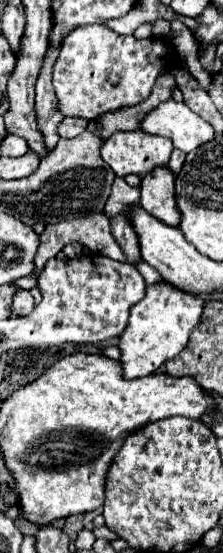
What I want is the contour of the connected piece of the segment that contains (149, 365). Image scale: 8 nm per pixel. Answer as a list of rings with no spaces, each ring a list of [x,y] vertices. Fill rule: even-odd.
[[[156,282],[146,290],[146,296],[130,308],[130,320],[120,336],[120,352],[122,352],[122,368],[124,378],[142,378],[156,372],[166,360],[178,356],[190,338],[190,332],[198,326],[204,312],[204,300],[192,294],[186,294],[172,286],[170,282]]]

